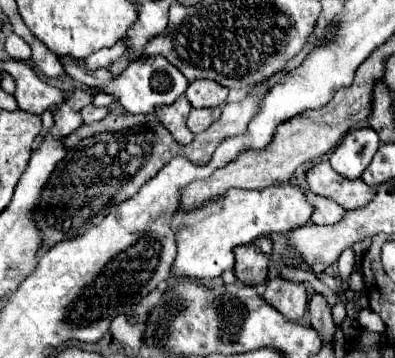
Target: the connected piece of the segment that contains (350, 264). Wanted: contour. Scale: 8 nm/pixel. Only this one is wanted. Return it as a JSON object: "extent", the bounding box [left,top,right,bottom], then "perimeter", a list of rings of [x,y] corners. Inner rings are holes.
{"extent":[338,249,354,281],"perimeter":[[[346,249],[338,259],[338,275],[342,277],[342,281],[346,281],[350,277],[352,269],[354,269],[354,251]]]}

